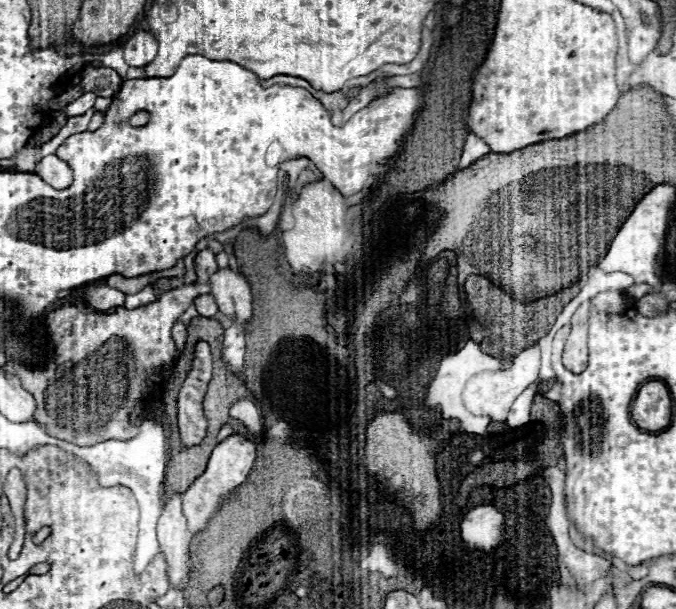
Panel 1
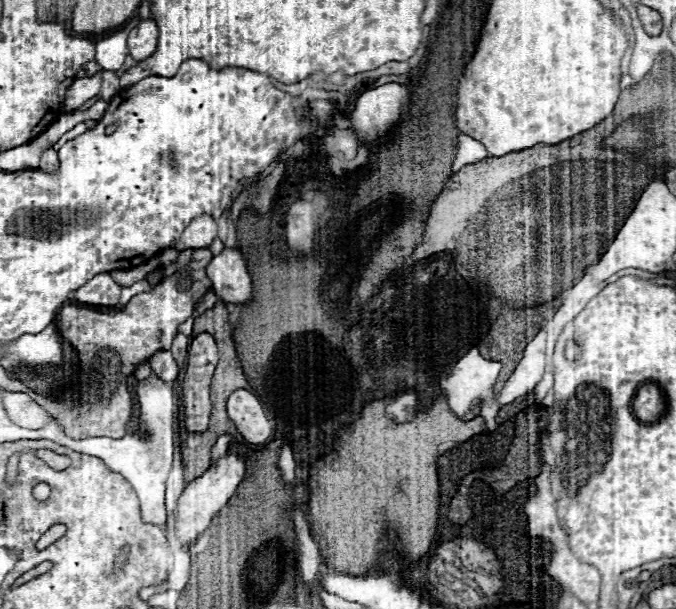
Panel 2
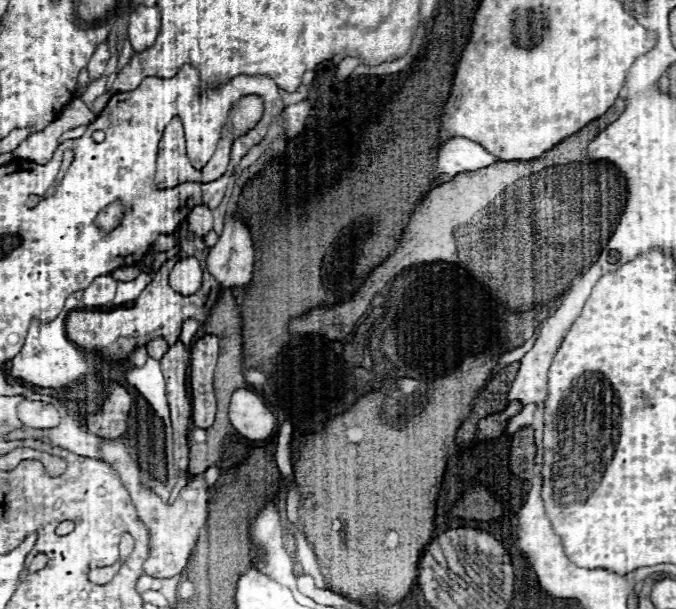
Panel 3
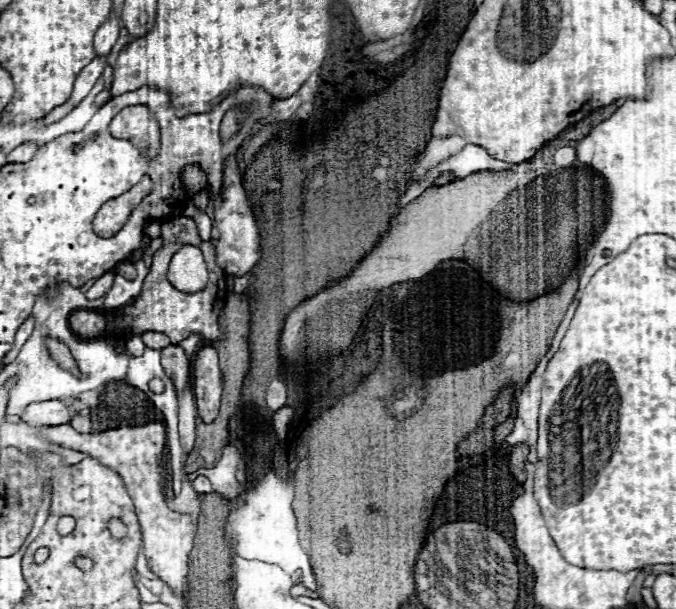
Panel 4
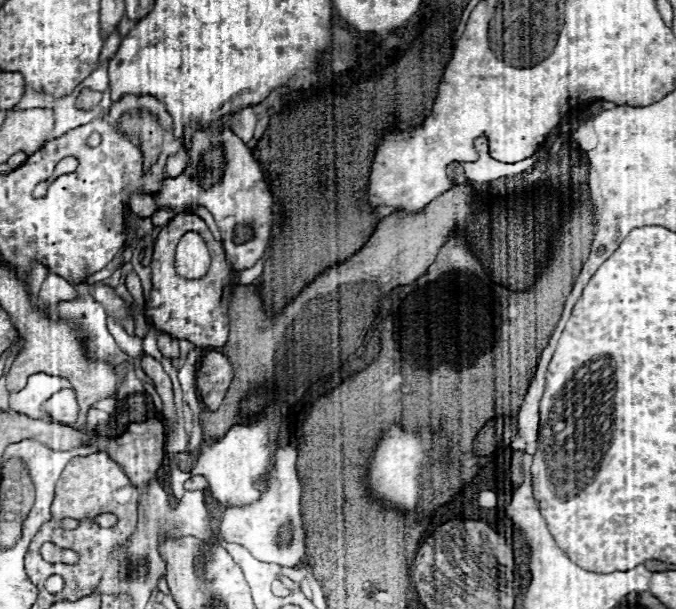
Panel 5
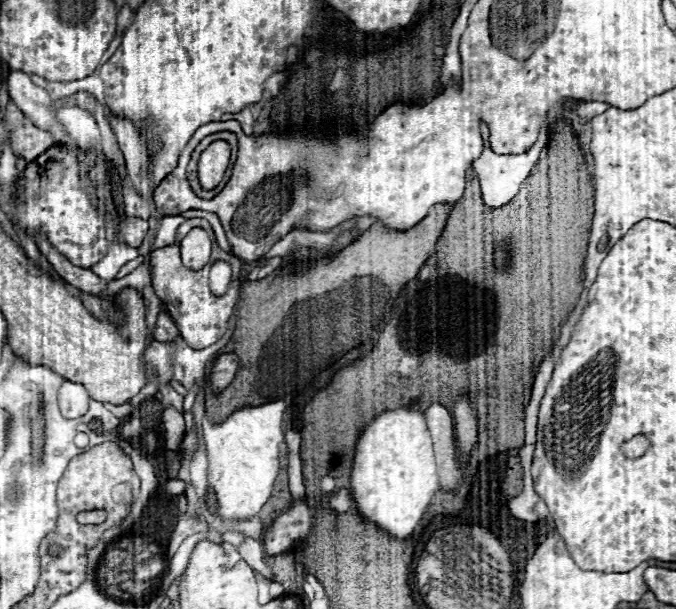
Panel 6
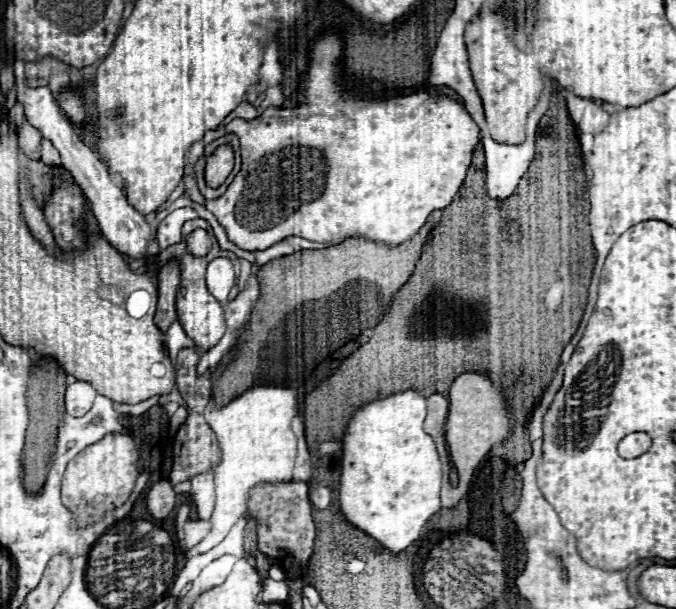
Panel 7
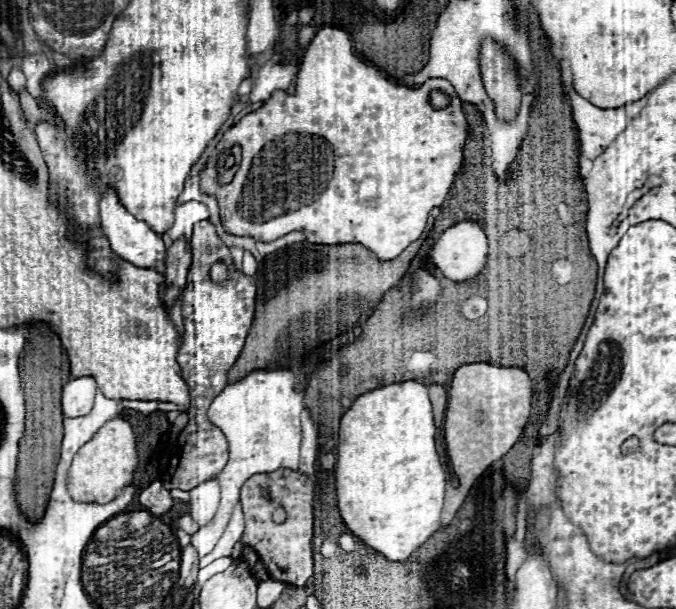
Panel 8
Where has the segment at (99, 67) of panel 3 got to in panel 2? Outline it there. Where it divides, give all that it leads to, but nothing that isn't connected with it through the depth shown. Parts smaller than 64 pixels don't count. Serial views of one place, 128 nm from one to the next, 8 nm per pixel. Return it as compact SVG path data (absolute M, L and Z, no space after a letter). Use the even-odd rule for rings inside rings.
M96 72L94 76L88 78L78 78L72 88L68 90L68 96L64 98L62 112L74 112L78 110L86 100L96 96L100 92L100 82L102 82L102 72Z

